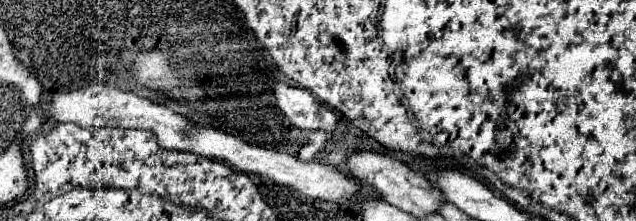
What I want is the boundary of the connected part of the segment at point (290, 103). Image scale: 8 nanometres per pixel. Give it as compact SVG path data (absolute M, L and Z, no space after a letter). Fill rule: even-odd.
M275 82L273 94L279 110L289 118L291 124L299 128L309 128L309 130L315 130L315 128L327 130L327 132L335 130L337 116L327 106L317 102L309 90Z

